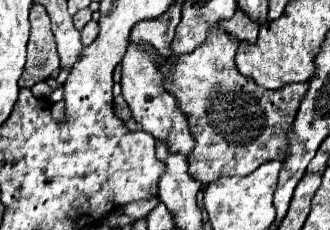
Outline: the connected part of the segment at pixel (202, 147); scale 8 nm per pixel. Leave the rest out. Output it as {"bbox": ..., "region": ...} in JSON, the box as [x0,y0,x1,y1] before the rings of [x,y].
{"bbox":[168,28,308,184],"region":[[[214,28],[208,34],[208,40],[202,44],[202,48],[196,48],[188,56],[180,56],[180,60],[168,62],[172,64],[172,94],[176,96],[180,110],[188,116],[192,136],[196,138],[196,148],[192,152],[192,158],[188,158],[190,164],[188,172],[202,184],[210,184],[220,176],[246,176],[254,172],[260,164],[276,160],[276,154],[282,154],[280,160],[284,160],[286,132],[292,130],[296,112],[308,90],[308,84],[286,84],[280,90],[266,90],[258,86],[254,80],[248,80],[236,70],[234,64],[236,50],[238,42],[228,38],[228,34],[224,34],[220,28]]]}

